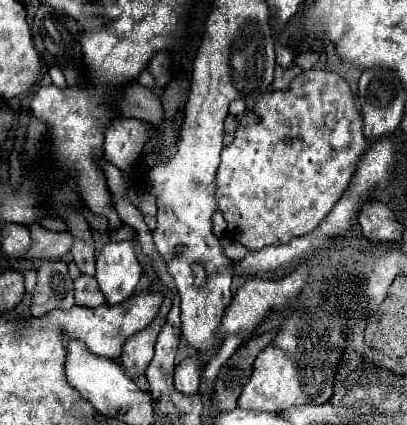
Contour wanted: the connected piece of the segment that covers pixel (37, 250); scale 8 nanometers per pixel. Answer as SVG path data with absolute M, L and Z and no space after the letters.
M40 225L30 227L32 233L32 249L28 259L60 259L72 247L72 235L68 231L54 233Z

